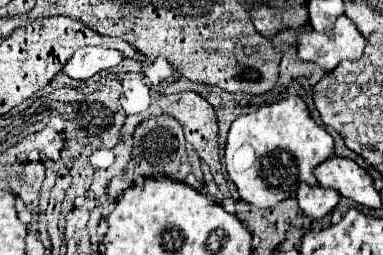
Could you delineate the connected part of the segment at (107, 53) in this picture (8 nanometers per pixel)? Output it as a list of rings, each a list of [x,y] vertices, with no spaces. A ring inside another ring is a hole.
[[[85,46],[79,48],[71,60],[65,64],[63,72],[75,80],[87,80],[93,74],[113,68],[123,60],[123,54],[117,50],[107,50],[99,46]]]

